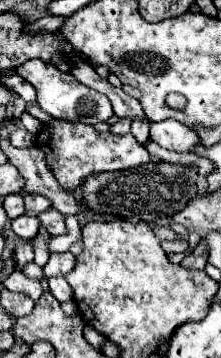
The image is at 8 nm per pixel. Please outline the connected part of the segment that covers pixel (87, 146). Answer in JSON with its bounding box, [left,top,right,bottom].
[37,120,151,192]

